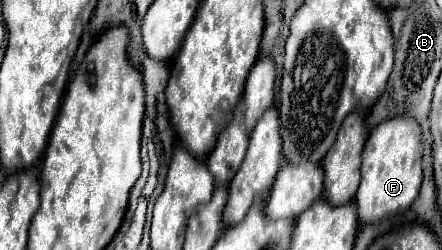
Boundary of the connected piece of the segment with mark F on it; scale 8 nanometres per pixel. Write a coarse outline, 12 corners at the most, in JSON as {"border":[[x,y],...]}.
{"border":[[379,123],[363,149],[363,225],[409,209],[423,179],[421,127]]}

